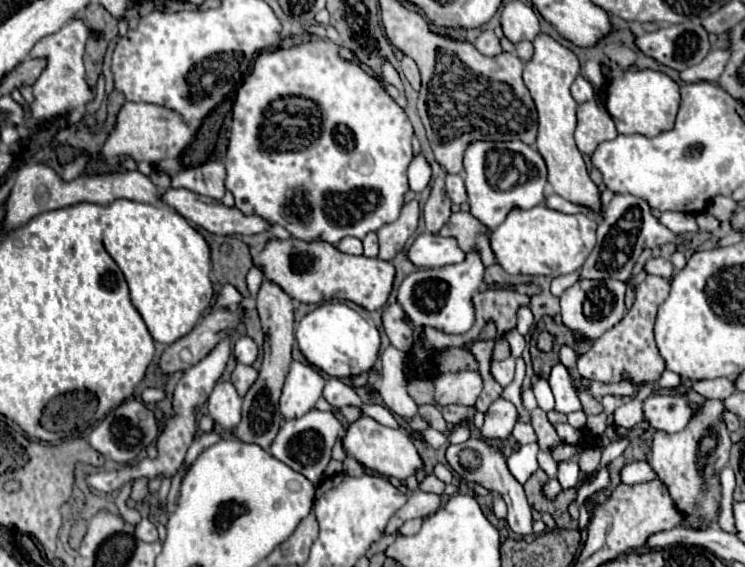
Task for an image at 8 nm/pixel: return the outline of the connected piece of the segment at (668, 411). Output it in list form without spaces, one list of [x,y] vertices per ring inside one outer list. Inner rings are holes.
[[[664,394],[654,396],[654,428],[656,430],[662,430],[666,434],[680,432],[692,420],[694,412],[696,412],[696,406],[688,400],[684,410],[684,398],[664,396]]]

